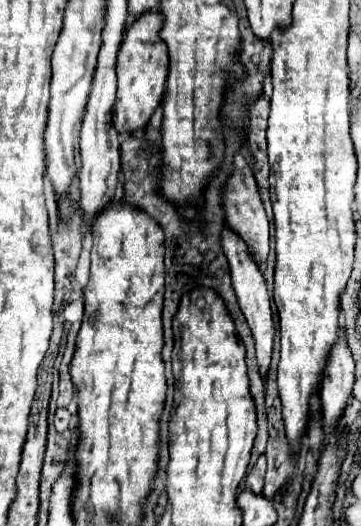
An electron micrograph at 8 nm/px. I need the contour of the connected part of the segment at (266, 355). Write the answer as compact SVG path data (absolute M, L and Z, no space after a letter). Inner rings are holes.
M225 228L225 232L221 234L221 242L223 242L223 252L229 260L231 266L231 280L233 280L233 288L235 288L235 296L239 300L241 312L251 328L251 334L255 338L255 352L257 352L257 364L259 364L259 374L263 376L263 380L267 380L267 372L269 372L269 362L271 362L271 352L273 352L273 336L275 336L275 328L273 328L273 318L271 318L271 302L269 302L269 294L267 294L267 286L263 280L261 270L257 268L257 264L253 262L253 258L247 252L247 244L233 234L229 228Z

